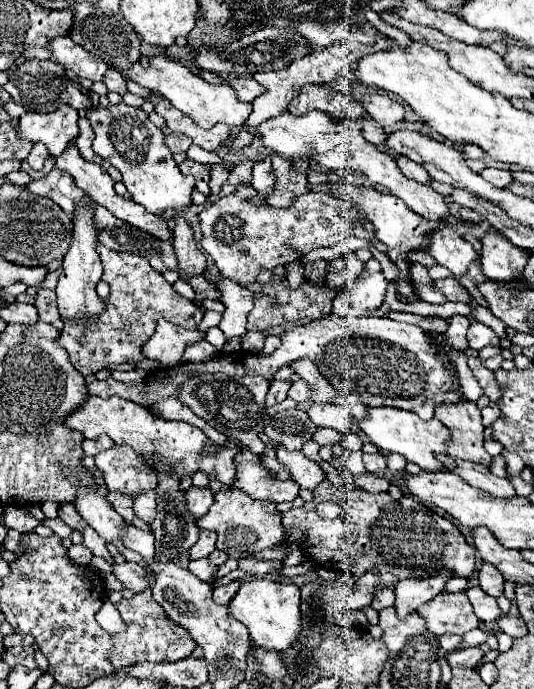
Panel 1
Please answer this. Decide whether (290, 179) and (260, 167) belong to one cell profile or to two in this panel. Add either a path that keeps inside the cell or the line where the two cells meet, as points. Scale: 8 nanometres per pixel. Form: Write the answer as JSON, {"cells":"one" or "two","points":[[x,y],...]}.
{"cells":"two","points":[[268,159],[272,162],[272,167],[276,176],[276,190],[268,199]]}

